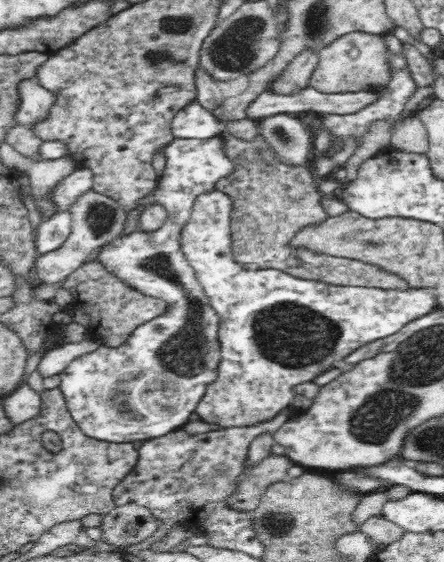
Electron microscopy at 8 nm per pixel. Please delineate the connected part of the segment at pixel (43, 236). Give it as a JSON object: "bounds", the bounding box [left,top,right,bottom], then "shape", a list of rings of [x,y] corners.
{"bounds":[35,212,71,255],"shape":[[[57,212],[48,219],[42,219],[35,231],[36,251],[38,255],[56,250],[71,233],[71,212]]]}

